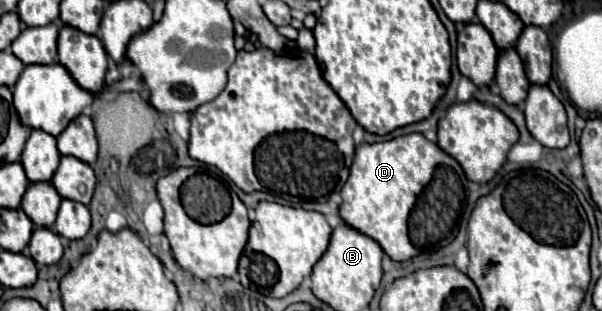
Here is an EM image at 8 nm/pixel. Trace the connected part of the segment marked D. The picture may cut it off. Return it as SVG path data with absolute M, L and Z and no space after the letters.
M421 133L401 135L381 143L357 145L351 175L341 189L341 219L357 231L375 239L391 259L405 261L415 257L419 251L409 241L407 219L417 195L431 181L437 165L451 165L449 167L466 185L468 179L457 161L449 157L437 143L425 139Z

